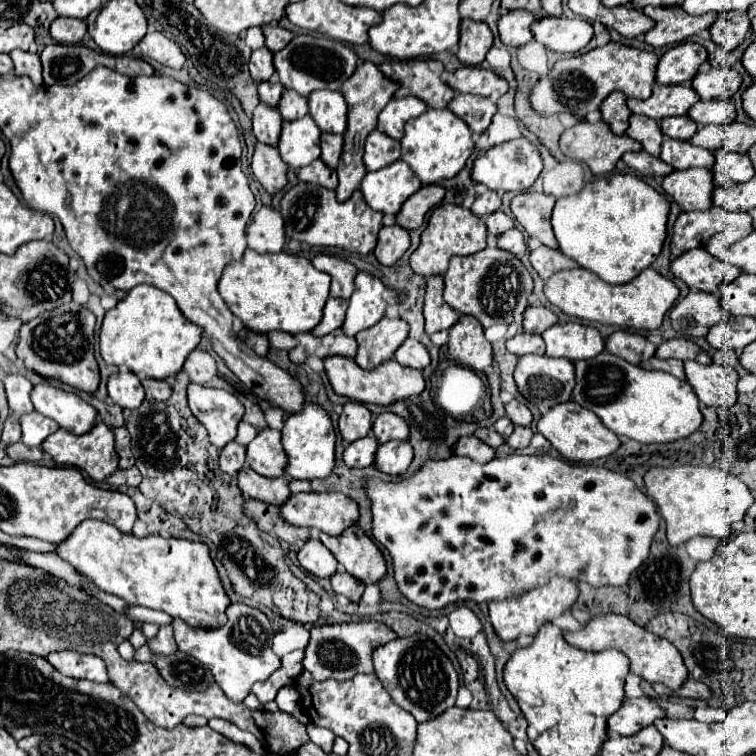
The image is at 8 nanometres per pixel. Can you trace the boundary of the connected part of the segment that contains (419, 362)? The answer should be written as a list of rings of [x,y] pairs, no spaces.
[[[407,337],[403,345],[395,351],[395,361],[401,363],[403,367],[413,367],[421,371],[431,363],[431,355],[421,341]]]

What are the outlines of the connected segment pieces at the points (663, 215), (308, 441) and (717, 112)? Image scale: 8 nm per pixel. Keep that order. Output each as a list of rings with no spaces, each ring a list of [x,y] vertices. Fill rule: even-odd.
[[[607,175],[587,183],[577,195],[561,197],[553,209],[559,249],[609,285],[633,281],[661,253],[667,237],[669,201],[635,175]]]
[[[305,403],[299,413],[293,413],[287,417],[283,427],[283,447],[289,457],[287,475],[291,479],[323,479],[327,477],[335,467],[335,429],[331,423],[329,413],[317,405],[317,403]]]
[[[699,101],[687,113],[697,125],[721,125],[735,121],[735,105],[731,101]]]

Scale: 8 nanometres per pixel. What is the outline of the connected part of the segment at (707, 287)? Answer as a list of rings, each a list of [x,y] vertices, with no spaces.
[[[703,247],[691,249],[683,255],[679,255],[671,263],[671,273],[675,277],[685,281],[689,287],[699,289],[699,291],[707,291],[707,293],[717,293],[719,285],[726,283],[725,273],[728,271],[732,273],[731,281],[735,280],[741,273],[738,267],[719,261]]]

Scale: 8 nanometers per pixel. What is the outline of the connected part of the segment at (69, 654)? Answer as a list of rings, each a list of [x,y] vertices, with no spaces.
[[[57,651],[47,657],[47,661],[63,675],[73,677],[73,679],[89,679],[93,677],[101,681],[101,671],[99,671],[99,659],[93,655],[83,655],[75,651]]]

